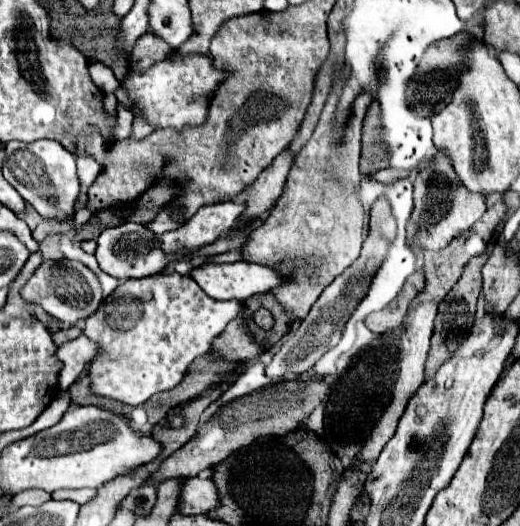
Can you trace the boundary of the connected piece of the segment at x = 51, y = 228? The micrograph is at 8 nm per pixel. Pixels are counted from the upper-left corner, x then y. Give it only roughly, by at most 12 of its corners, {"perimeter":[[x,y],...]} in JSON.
{"perimeter":[[75,216],[66,222],[45,219],[33,230],[37,242],[49,234],[75,230]]}

